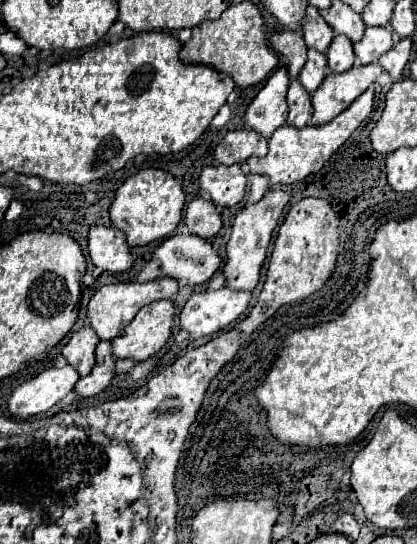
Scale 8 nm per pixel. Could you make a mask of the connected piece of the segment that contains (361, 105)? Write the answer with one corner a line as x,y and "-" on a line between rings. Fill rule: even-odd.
367,88
351,108
341,112
341,116
335,116
331,124
321,124
321,126
305,126
305,128
293,128
291,124
283,124
273,132
269,138
269,154
265,158
251,156
247,160
247,170
251,174
265,174
269,176
269,186
279,186
279,184
293,184
303,180
309,174
315,174
323,168
323,164
343,146
343,142
365,122
365,118
373,110
373,88

